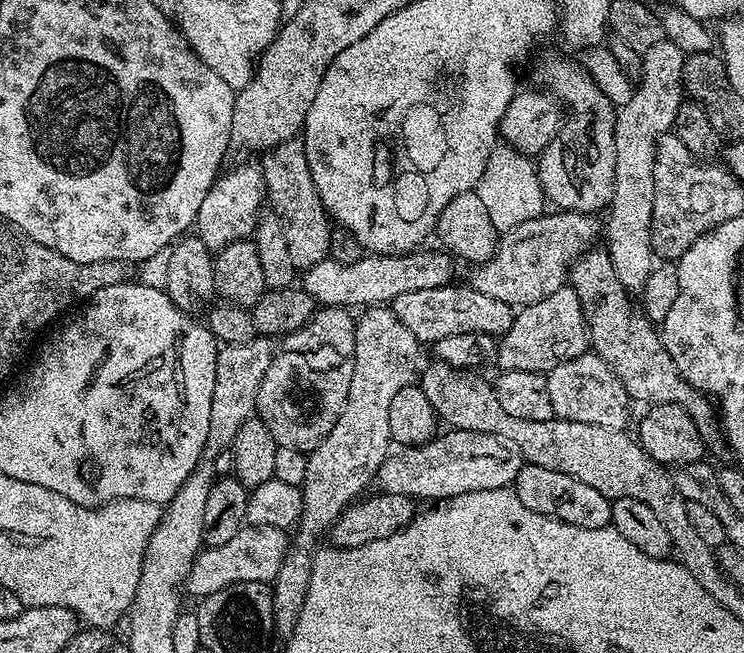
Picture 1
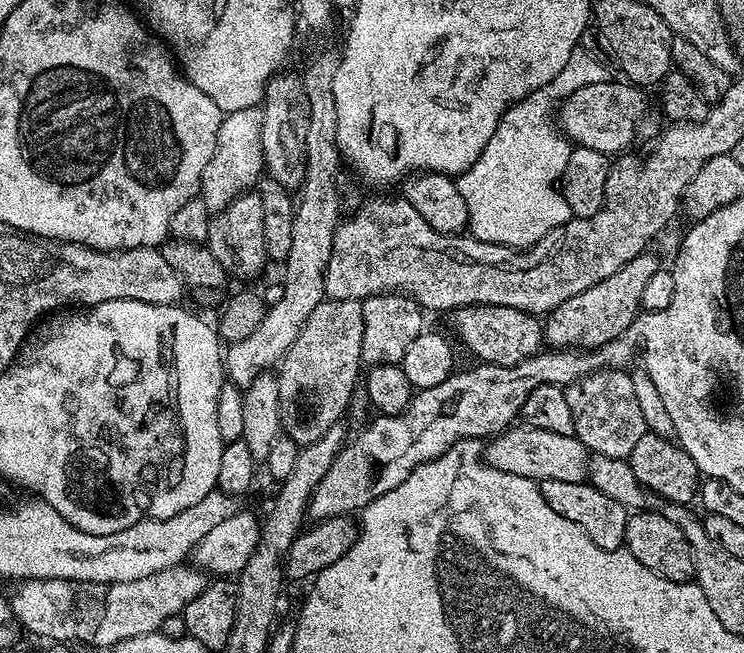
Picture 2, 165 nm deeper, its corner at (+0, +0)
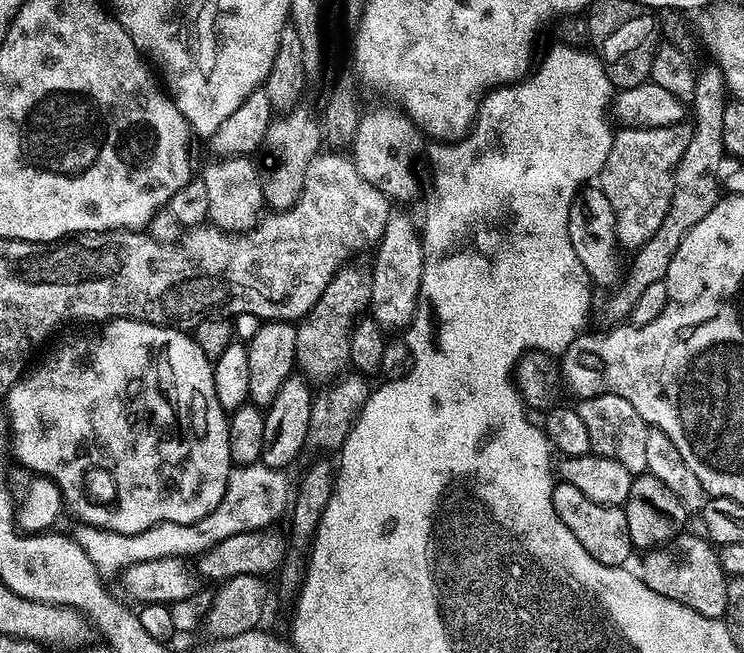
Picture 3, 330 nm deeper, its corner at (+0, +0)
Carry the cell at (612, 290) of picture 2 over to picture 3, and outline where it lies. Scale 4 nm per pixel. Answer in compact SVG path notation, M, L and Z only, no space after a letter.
M702 68L696 78L694 98L690 102L691 111L692 108L696 111L696 124L694 123L690 142L672 176L670 210L666 210L662 226L654 230L652 237L642 247L635 249L633 256L636 257L628 268L628 277L615 285L617 288L612 292L612 316L616 322L623 321L620 320L623 316L624 319L631 317L634 302L638 302L638 297L642 295L642 290L646 290L646 286L667 277L670 258L674 250L682 246L682 238L686 238L690 229L698 226L698 222L702 222L702 218L706 218L706 214L710 214L710 210L714 210L716 203L722 199L722 180L719 175L716 177L716 171L719 170L720 163L726 160L722 142L722 114L725 103L726 85L719 68Z

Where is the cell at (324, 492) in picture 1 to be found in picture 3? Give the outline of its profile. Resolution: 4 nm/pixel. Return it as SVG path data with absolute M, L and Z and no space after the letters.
M389 215L386 230L380 243L374 249L376 261L370 265L372 277L371 319L381 329L404 328L415 316L418 316L420 303L420 279L424 269L424 245L421 233L412 225L408 216Z

